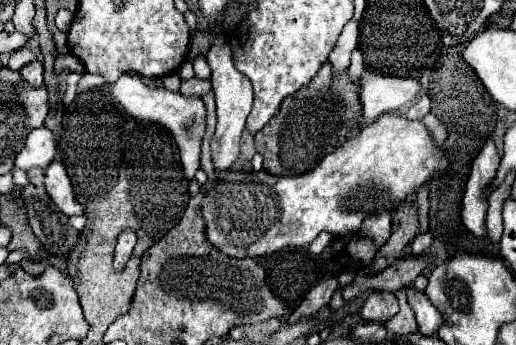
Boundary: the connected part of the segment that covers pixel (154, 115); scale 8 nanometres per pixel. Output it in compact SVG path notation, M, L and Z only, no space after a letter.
M124 74L118 78L118 82L110 86L102 86L102 90L110 94L114 100L118 100L130 114L134 114L134 118L152 120L166 126L174 134L180 146L180 158L182 158L186 178L188 180L194 178L196 170L200 168L200 142L206 130L206 108L200 98L184 98L180 92L170 92L166 88L148 88L134 74Z

